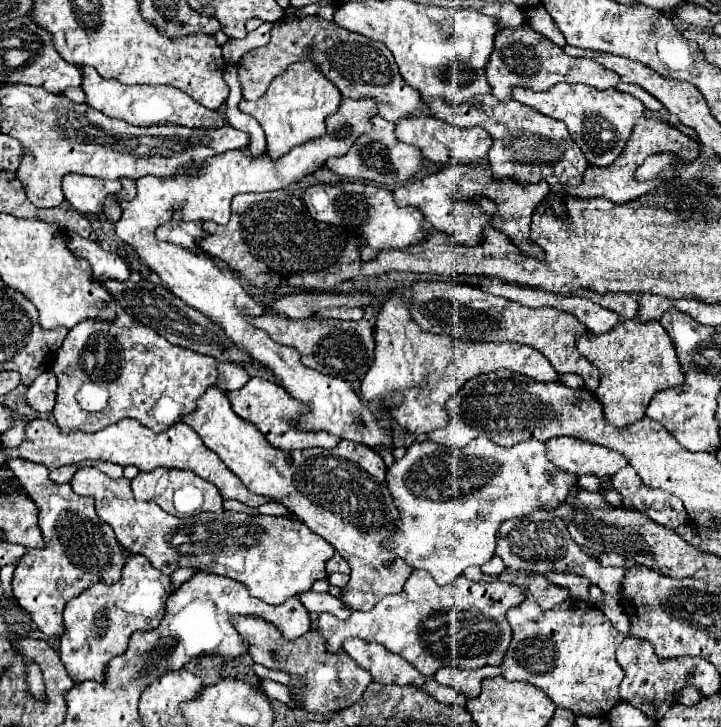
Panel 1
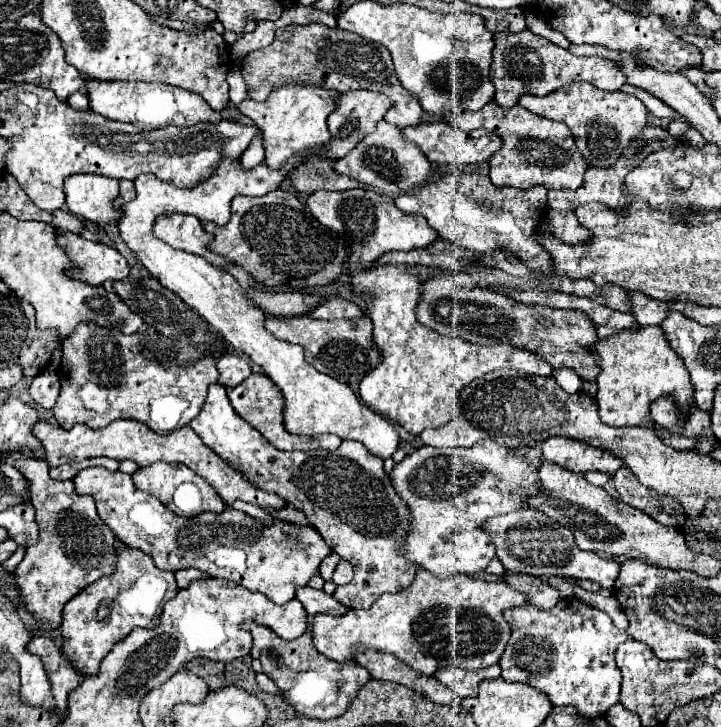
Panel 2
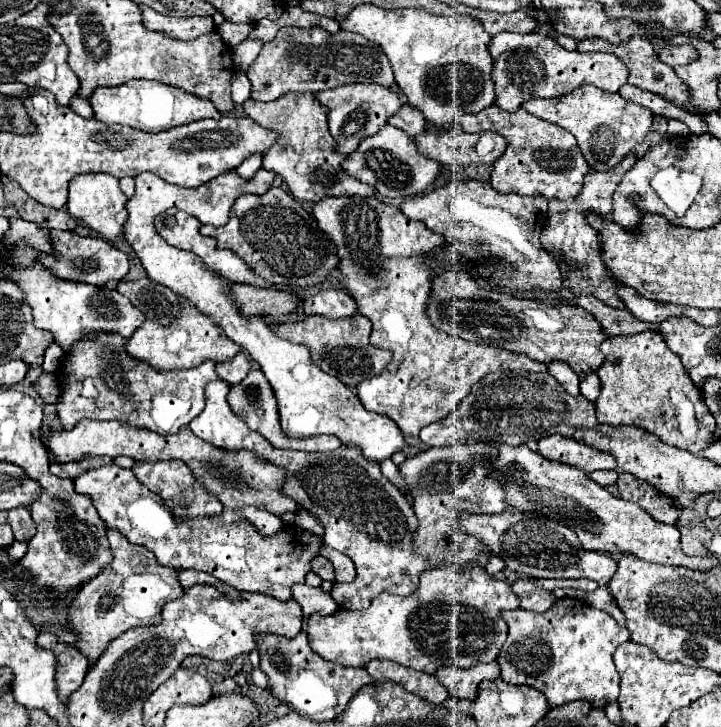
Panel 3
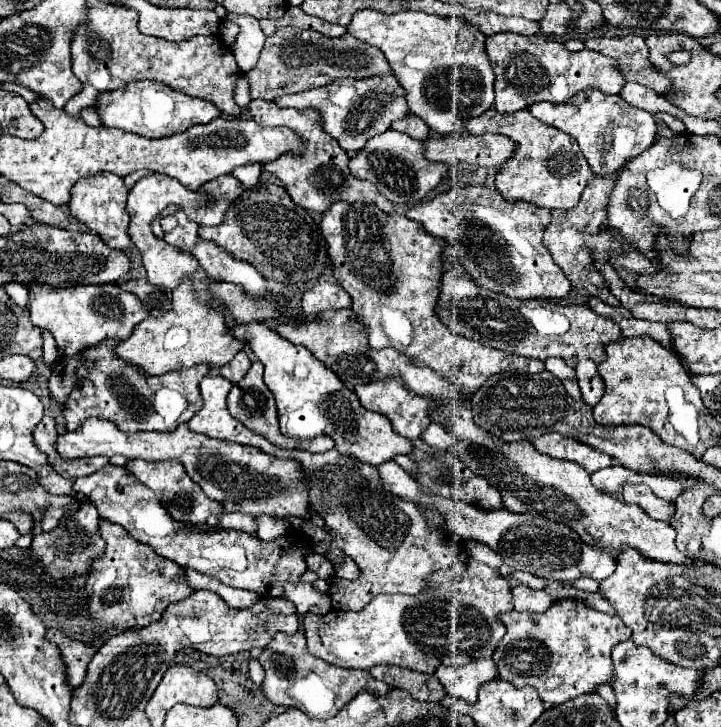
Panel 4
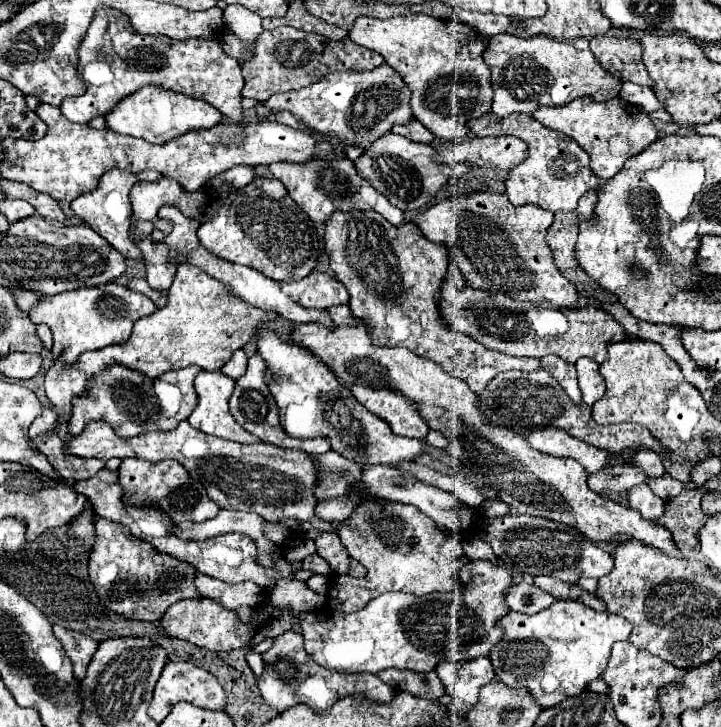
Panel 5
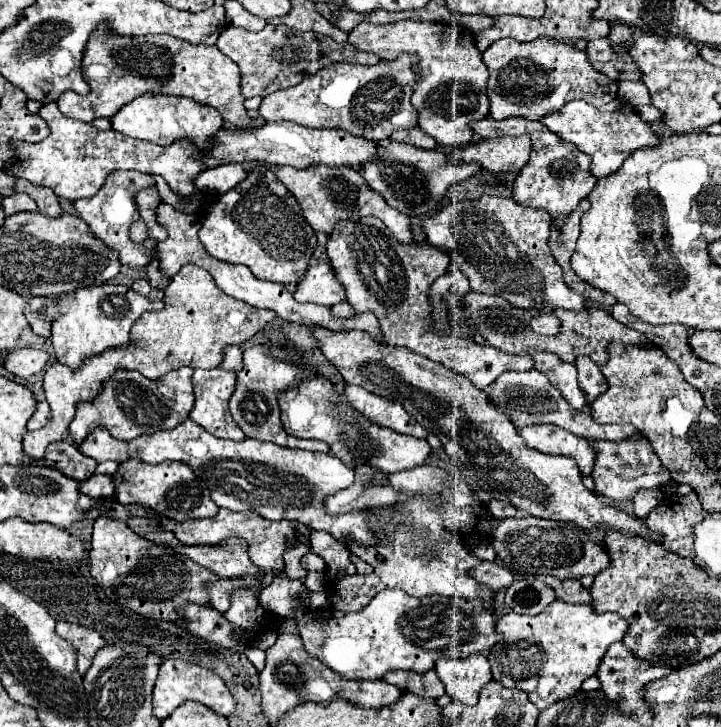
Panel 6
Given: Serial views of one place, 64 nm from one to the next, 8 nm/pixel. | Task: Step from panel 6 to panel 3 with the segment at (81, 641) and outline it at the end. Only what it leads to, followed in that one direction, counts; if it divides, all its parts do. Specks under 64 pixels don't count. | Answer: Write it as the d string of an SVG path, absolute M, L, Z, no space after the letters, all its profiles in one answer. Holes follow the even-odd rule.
M48 632L38 636L36 646L48 648L54 652L54 656L56 656L56 688L58 688L58 696L66 704L68 696L76 688L80 688L80 684L88 672L88 660L74 646L56 642L56 636L48 634Z

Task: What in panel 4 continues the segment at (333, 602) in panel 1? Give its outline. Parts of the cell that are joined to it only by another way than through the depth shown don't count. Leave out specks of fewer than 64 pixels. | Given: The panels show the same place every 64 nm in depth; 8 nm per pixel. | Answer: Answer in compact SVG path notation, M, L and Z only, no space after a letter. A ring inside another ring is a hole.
M288 582L288 584L284 584L284 590L286 590L284 598L292 600L296 604L300 616L304 616L308 612L324 614L324 612L330 612L330 608L332 608L330 596L316 592L316 588L312 588L312 584Z

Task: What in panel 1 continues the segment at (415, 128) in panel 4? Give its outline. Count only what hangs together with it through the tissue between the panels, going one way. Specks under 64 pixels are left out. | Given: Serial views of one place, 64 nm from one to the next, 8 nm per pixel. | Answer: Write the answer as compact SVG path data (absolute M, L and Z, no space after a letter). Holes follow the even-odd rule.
M298 16L294 20L282 18L274 22L270 30L270 42L262 48L246 52L240 58L236 68L244 98L258 100L268 90L270 82L288 68L288 64L306 58L320 64L320 70L328 76L328 80L336 84L336 88L342 92L344 98L376 100L378 114L390 122L396 122L402 116L416 116L420 94L416 92L416 88L412 90L412 86L404 82L392 52L380 42L374 42L356 32L340 28L334 22L318 16Z

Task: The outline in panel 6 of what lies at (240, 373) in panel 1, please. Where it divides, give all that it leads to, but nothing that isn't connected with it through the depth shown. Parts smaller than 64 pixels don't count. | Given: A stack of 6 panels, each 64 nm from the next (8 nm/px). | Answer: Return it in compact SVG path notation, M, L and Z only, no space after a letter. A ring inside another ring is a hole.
M228 346L224 362L222 362L222 368L224 370L232 370L232 372L240 372L242 366L244 366L244 362L242 362L242 350L240 350L240 346Z

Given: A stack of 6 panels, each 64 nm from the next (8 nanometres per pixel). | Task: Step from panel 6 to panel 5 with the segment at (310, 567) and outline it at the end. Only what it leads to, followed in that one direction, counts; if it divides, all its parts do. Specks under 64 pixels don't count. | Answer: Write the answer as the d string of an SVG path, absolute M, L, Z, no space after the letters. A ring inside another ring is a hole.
M318 554L306 556L306 558L302 560L302 568L312 570L314 574L324 574L324 576L328 576L328 574L330 574L330 566L328 566L328 562L326 562L324 558L320 558Z

